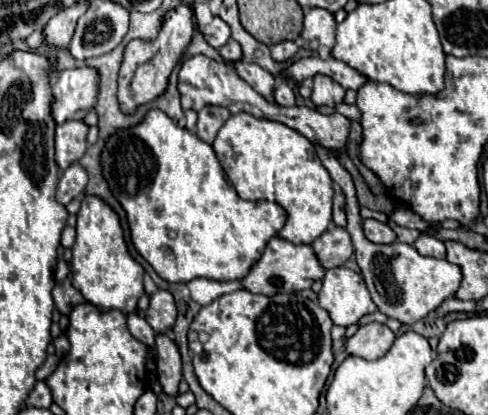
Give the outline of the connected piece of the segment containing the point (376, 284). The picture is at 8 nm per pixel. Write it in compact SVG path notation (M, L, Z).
M316 147L324 167L328 169L330 177L342 187L344 197L346 197L346 211L348 211L348 233L352 237L354 243L354 253L356 253L356 261L360 265L362 277L368 285L368 291L372 295L372 301L376 303L378 311L382 311L384 315L398 319L400 323L412 325L420 319L424 319L430 311L434 311L444 299L452 297L462 281L462 271L458 265L452 265L444 259L434 259L434 257L424 257L420 255L412 245L394 241L390 245L374 245L370 243L362 229L360 229L360 213L358 213L358 201L356 201L356 191L354 191L354 183L350 173L340 165L340 161L328 153L326 149Z

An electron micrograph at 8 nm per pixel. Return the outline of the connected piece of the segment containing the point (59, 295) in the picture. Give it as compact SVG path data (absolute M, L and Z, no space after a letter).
M58 261L58 267L56 267L56 287L52 291L52 297L56 301L56 307L60 309L60 313L68 315L70 309L78 303L84 303L84 297L78 289L72 287L72 277L70 277L70 267L68 263L64 261Z

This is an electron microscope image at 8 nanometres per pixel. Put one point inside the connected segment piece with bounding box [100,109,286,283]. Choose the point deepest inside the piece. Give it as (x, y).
(203, 229)

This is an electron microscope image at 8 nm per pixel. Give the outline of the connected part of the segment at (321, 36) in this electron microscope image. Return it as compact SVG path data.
M308 9L304 13L302 39L308 41L304 45L304 49L308 49L308 51L318 51L320 47L332 49L334 31L336 31L336 21L334 21L332 13L328 13L324 9Z

